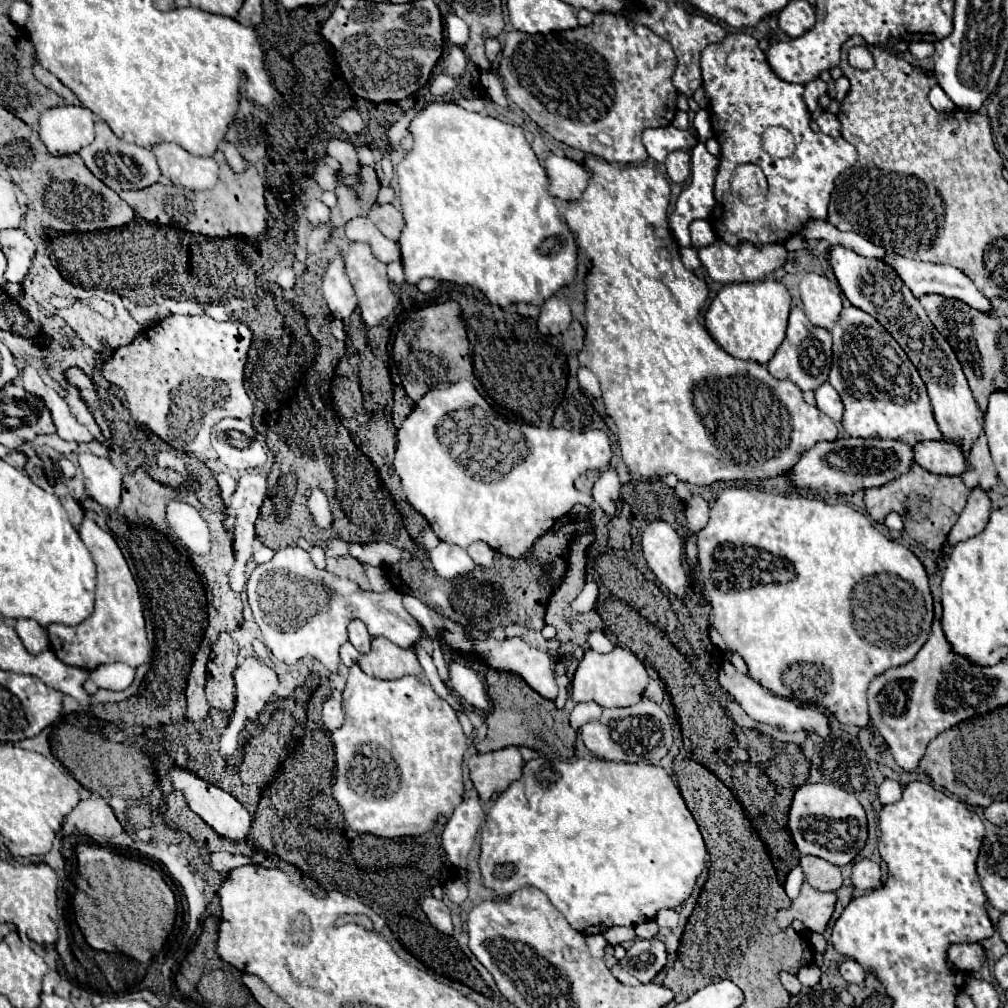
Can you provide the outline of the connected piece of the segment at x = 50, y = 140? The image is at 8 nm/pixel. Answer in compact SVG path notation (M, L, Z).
M80 105L46 109L40 115L40 139L52 155L78 153L94 141L94 113Z

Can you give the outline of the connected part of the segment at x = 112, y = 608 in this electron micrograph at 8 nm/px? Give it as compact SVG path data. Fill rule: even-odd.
M86 513L78 529L80 539L88 547L96 565L96 603L94 613L80 625L48 625L50 649L66 665L74 665L86 671L98 665L122 661L130 667L138 667L152 659L153 648L146 635L145 619L138 585L128 569L128 563L116 545L114 537L104 533Z

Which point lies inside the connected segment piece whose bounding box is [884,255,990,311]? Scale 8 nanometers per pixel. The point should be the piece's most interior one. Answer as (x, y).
(922, 278)

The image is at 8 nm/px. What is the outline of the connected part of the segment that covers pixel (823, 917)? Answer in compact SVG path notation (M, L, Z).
M804 883L800 895L792 901L790 909L780 909L776 913L778 927L786 929L794 919L798 919L806 925L806 929L824 933L834 911L834 903L836 903L834 893L822 893L818 889L812 889L808 883Z

